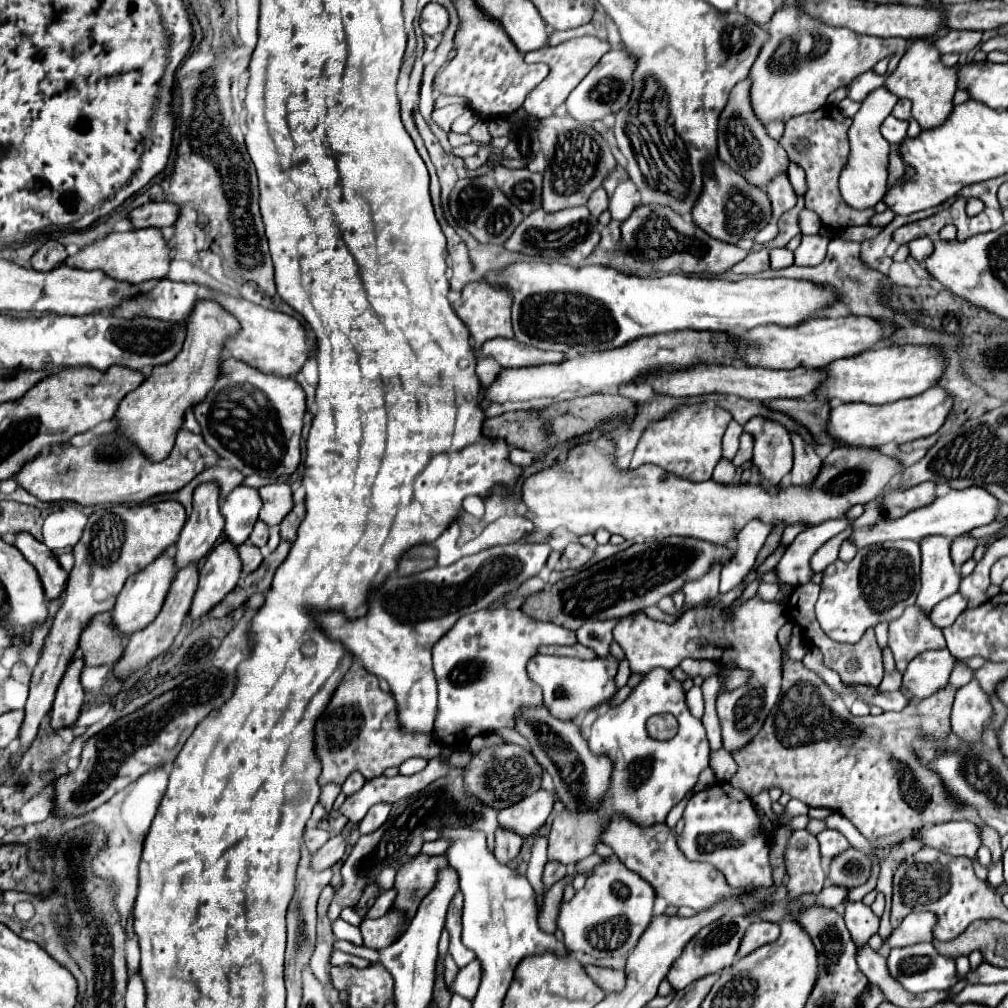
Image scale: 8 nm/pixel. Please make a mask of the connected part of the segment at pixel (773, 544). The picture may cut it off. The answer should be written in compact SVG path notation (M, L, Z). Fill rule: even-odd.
M777 524L777 526L773 528L773 532L767 536L767 540L765 540L763 548L759 550L759 556L757 556L757 562L755 562L753 570L755 570L757 566L761 566L761 564L763 564L763 560L765 560L767 556L771 556L771 554L777 550L777 546L779 546L779 542L781 542L781 534L783 534L783 528L785 528L785 524Z

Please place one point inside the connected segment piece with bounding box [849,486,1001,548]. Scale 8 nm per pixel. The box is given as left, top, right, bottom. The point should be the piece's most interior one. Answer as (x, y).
(960, 511)

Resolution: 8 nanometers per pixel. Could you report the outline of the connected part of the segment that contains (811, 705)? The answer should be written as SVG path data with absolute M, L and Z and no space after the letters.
M787 660L779 702L767 716L763 730L745 748L733 752L739 768L731 784L741 788L749 798L777 786L807 806L843 812L867 840L903 830L919 830L925 824L971 820L983 830L983 844L991 850L993 862L999 862L1003 856L999 834L981 824L973 808L955 804L947 796L939 776L921 766L913 754L913 740L919 732L931 734L935 740L947 738L955 692L959 686L971 682L971 678L971 668L959 664L953 668L947 686L929 698L911 702L907 712L857 718L849 712L843 698L815 672L805 668L803 662Z

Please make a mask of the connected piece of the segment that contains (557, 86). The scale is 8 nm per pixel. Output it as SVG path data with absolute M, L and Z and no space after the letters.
M583 36L583 38L575 38L575 40L567 40L559 46L545 46L539 48L535 52L525 54L525 62L533 64L533 62L543 62L551 68L551 72L547 74L547 78L535 88L531 90L531 94L525 98L523 108L527 114L533 114L537 118L547 118L553 114L553 110L557 106L561 106L569 92L587 76L587 72L603 58L603 54L607 54L611 50L611 44L607 40L599 40L595 36Z

